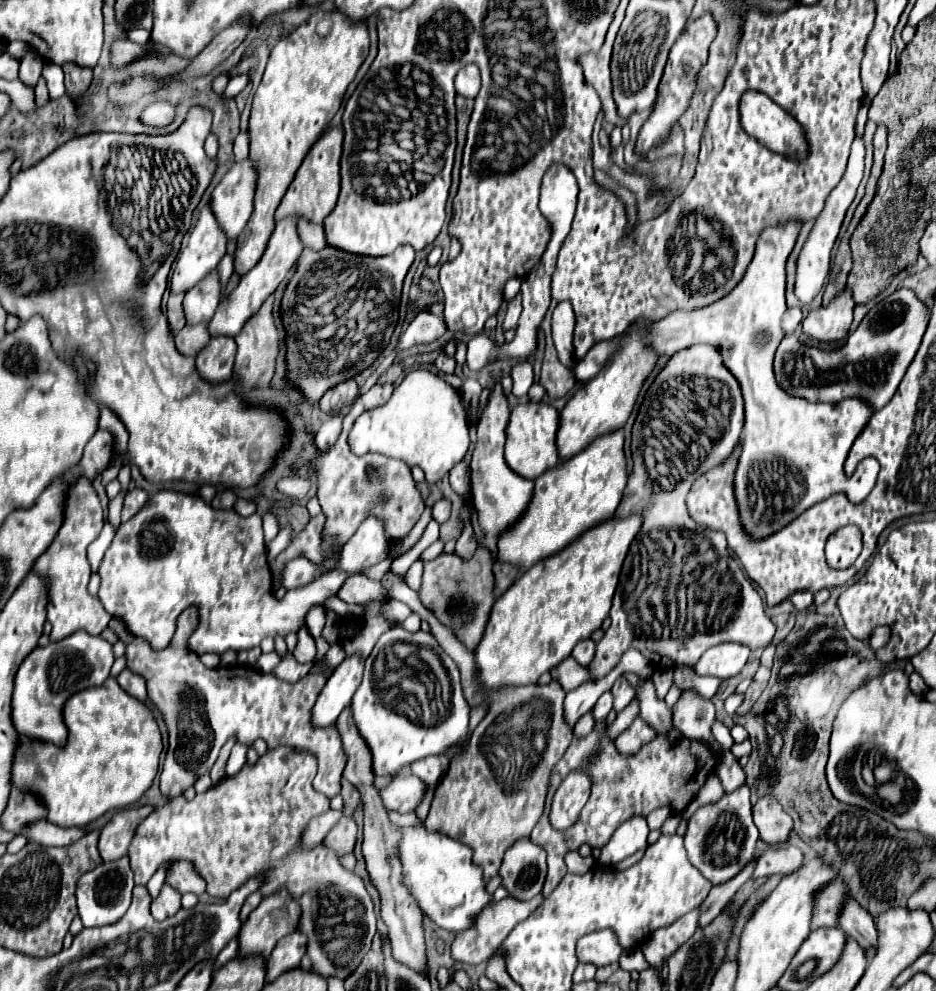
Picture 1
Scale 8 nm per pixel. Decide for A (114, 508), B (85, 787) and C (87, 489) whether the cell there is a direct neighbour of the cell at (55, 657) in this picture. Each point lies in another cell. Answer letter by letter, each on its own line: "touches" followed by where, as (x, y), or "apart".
A: apart
B: touches (63, 719)
C: touches (75, 632)

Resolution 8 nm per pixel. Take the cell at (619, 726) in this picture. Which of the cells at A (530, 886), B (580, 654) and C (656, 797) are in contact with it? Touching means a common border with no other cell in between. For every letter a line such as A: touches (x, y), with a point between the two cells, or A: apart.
A: apart
B: apart
C: touches (606, 735)

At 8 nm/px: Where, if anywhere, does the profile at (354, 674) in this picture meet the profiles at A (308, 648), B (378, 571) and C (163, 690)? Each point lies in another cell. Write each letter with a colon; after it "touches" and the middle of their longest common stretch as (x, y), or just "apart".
A: apart
B: apart
C: touches (314, 705)

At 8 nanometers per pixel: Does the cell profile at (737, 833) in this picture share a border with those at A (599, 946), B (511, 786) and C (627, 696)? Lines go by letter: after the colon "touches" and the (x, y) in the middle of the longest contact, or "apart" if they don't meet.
A: apart
B: apart
C: apart

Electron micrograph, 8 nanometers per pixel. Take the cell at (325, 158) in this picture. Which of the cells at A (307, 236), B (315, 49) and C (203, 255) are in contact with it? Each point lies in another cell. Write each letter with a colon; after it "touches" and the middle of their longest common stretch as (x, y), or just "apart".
A: touches (310, 221)
B: touches (297, 172)
C: apart

